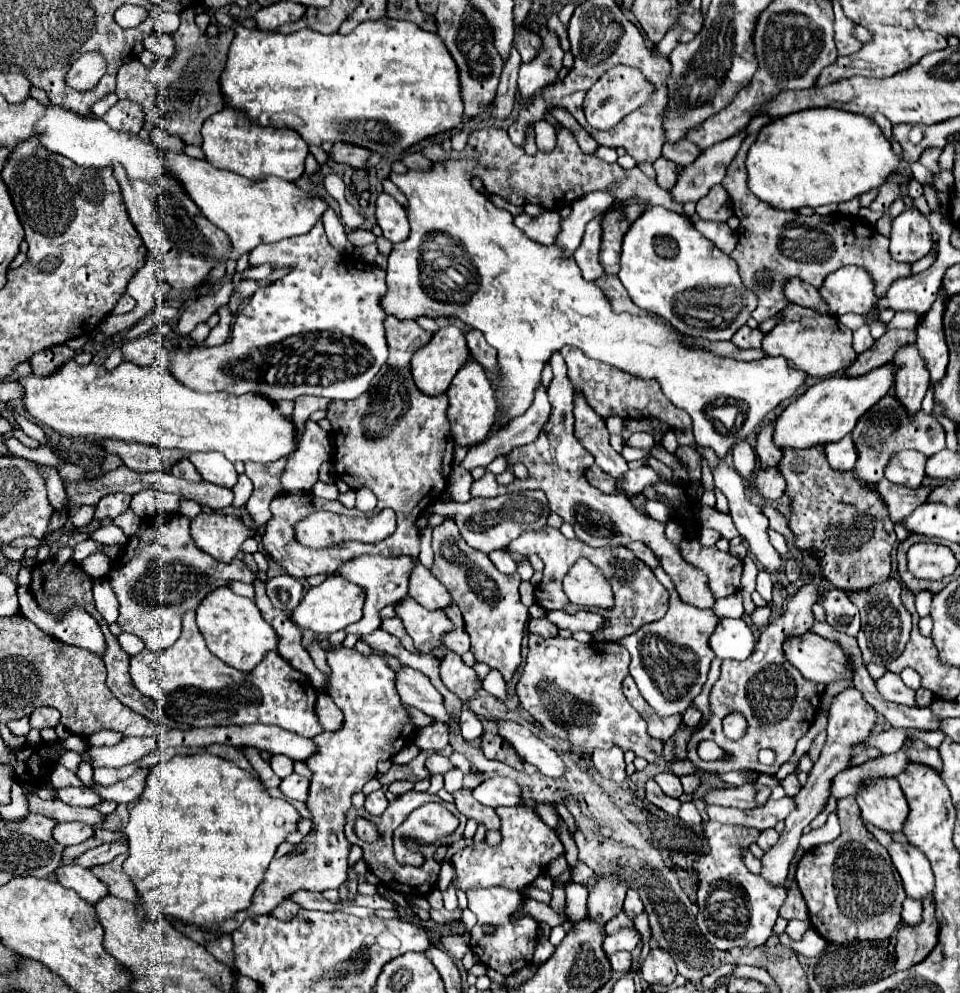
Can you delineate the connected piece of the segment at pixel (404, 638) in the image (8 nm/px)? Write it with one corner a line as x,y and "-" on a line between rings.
393,617
393,619
383,619
383,625
381,625
381,627
383,627
385,631
389,631
391,635
395,635
395,637
403,643
405,649
415,651
415,647
413,647
413,639
407,635
407,631
405,631
401,619
397,619
397,617

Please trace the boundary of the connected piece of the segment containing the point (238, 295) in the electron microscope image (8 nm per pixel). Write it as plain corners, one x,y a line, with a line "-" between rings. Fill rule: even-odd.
275,269
269,277
265,277
265,279
261,279
261,281
255,281
255,279
249,279
249,277
241,277
239,287
235,289
235,293
231,295
231,299
229,299
229,303
227,303
227,307
229,307
231,315
235,315
235,313
239,311
239,305
241,305
241,301
245,301
245,297
253,295
259,287
267,287
267,285
271,285
273,281
281,279
281,277
283,277
283,275
287,275
287,273
289,273
289,271
281,273
281,269

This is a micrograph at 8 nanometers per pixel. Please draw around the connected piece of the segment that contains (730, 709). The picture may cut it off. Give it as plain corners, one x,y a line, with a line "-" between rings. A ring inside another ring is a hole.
803,551
803,563
811,573
811,581
801,587
791,601
787,603
787,611
777,617
775,621
771,621
759,635
759,641
755,645
755,651
749,659
745,661
733,661
733,659
725,659
721,665
721,677
717,679
717,683
711,689
711,719
709,723
691,737
687,751
689,751
689,759
707,771
717,771
717,773
727,773
727,771
755,771
755,773
765,773
765,775
775,775
779,771
779,767
789,761
789,757
793,755
795,743
799,737
803,737
807,733
807,729
813,725
815,721
815,713
819,707
819,699
825,691
823,683
813,683
809,679
805,679
787,659
783,653
783,643
791,637
803,635
811,629
813,625
813,613
811,613
811,605
819,601
819,581
823,579
823,575
819,573
819,561
815,557
811,557
807,551
-
729,713
741,713
747,719
747,731
745,737
731,741
725,737
725,733
721,731
721,721
723,717
727,717
-
703,739
711,739
715,741
727,755
725,761
701,761
697,755
697,745
-
761,749
771,749
775,753
775,761
773,765
761,765
757,753

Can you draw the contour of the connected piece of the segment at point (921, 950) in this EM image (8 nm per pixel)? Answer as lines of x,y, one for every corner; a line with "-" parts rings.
929,895
929,899
925,899
923,903
921,923
913,927
903,925
903,929
899,929
897,947
895,947
897,953
895,969
903,971
921,963
933,951
937,939
939,939
939,923
935,917
935,899
933,895

